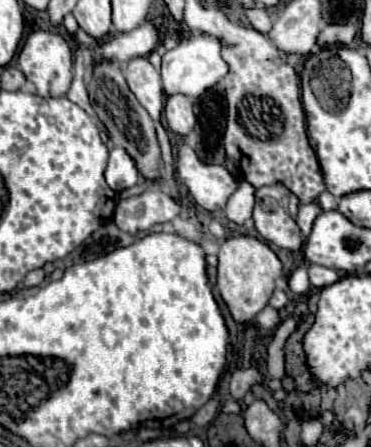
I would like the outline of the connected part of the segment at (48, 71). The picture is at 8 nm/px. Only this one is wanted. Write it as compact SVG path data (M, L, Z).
M43 30L31 32L17 56L17 66L25 74L25 78L35 84L39 96L59 98L59 96L67 94L71 80L73 80L71 48L59 34L51 34L51 32L43 32Z

